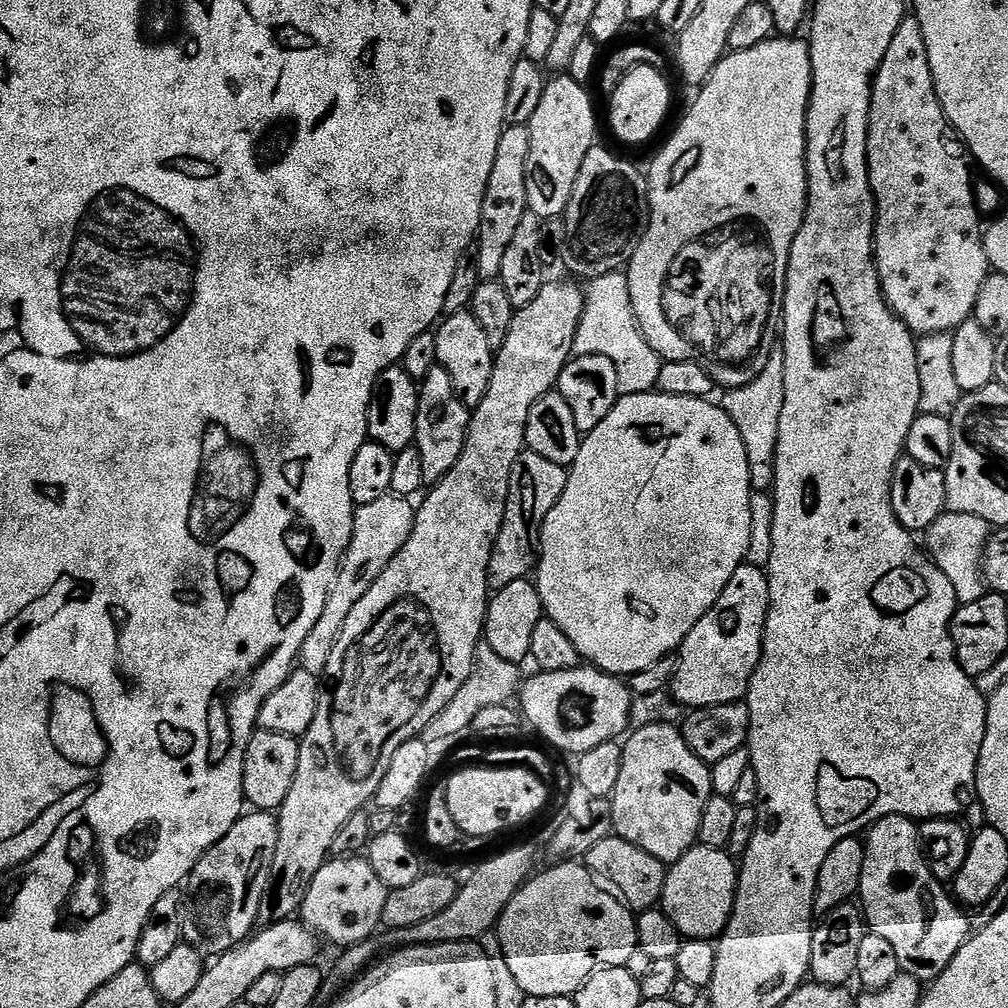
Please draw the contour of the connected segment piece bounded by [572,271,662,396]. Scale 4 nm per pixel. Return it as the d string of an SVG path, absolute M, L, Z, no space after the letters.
M623 271L589 279L584 293L584 309L572 347L578 356L598 354L614 362L618 370L618 386L621 396L651 392L656 388L660 365L659 354L646 342L636 321L634 306L630 302L630 286Z

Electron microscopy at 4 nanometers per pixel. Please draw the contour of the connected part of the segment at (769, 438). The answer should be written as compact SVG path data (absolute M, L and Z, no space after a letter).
M783 347L772 349L770 361L762 374L744 387L729 389L721 399L720 405L742 435L746 448L747 461L750 465L750 480L753 491L768 491L773 487L776 477L776 456L778 423L785 402L785 352Z

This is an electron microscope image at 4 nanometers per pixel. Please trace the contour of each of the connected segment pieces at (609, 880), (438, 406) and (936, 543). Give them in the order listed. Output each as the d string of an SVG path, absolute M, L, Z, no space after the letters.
M618 835L607 836L582 857L585 868L589 868L601 885L607 886L619 896L633 913L639 914L657 907L664 899L664 883L668 868L654 854L646 854L634 842L626 842Z
M434 367L426 378L419 381L418 422L416 423L416 443L414 447L422 454L422 474L429 485L437 484L458 462L468 437L470 410L458 398L450 374L442 367Z
M945 512L928 528L924 539L929 557L950 579L956 599L969 604L984 596L986 588L982 579L984 548L990 535L990 526L976 515Z

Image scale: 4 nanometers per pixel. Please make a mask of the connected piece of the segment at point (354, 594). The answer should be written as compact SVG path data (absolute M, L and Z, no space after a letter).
M391 494L378 498L378 502L370 502L370 506L356 508L356 517L352 527L352 541L340 563L340 573L336 575L334 586L330 590L330 598L326 598L326 610L322 610L322 618L314 630L302 642L302 650L298 661L299 667L310 674L323 677L326 666L330 662L330 654L334 654L334 646L342 634L342 626L346 626L346 618L350 618L350 610L358 606L358 598L374 586L378 574L386 570L386 566L406 546L412 528L416 524L416 508L411 499Z

